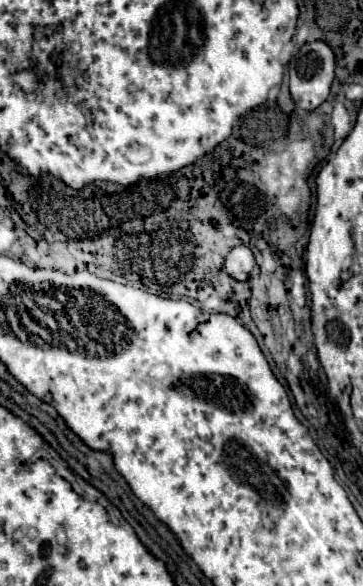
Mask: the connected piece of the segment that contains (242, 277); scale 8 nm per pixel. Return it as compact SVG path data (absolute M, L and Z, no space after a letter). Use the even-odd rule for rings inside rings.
M245 245L233 247L229 251L229 255L225 257L225 269L237 281L247 281L253 265L255 265L255 257L253 257L251 249Z

